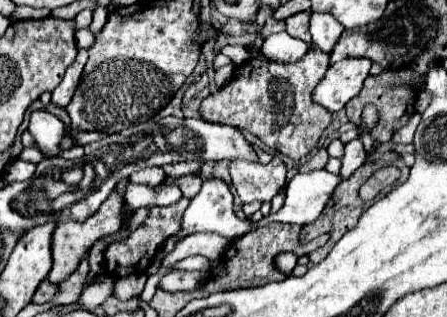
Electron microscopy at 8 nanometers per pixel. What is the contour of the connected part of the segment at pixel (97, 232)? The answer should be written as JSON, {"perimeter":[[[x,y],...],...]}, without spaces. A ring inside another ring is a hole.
{"perimeter":[[[112,192],[106,198],[106,202],[100,206],[100,210],[94,216],[90,216],[86,222],[72,222],[72,220],[58,222],[58,226],[54,230],[54,236],[52,236],[53,264],[46,279],[54,284],[59,284],[67,279],[70,274],[74,274],[80,260],[82,260],[82,256],[96,244],[98,238],[102,238],[104,234],[112,234],[112,232],[120,230],[120,226],[122,226],[122,218],[120,218],[122,208],[124,208],[124,200],[116,192]]]}

